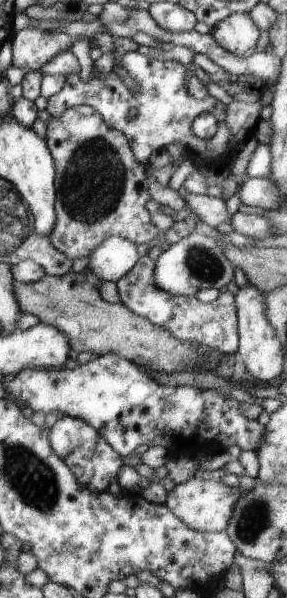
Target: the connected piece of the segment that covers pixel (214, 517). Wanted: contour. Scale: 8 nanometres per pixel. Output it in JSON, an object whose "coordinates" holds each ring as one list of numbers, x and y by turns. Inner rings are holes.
{"coordinates":[[193,475,186,482,176,485,173,490,168,492,164,505,189,527,206,532,220,532,228,526,241,496,241,486,231,487,226,485,223,480,214,481]]}

